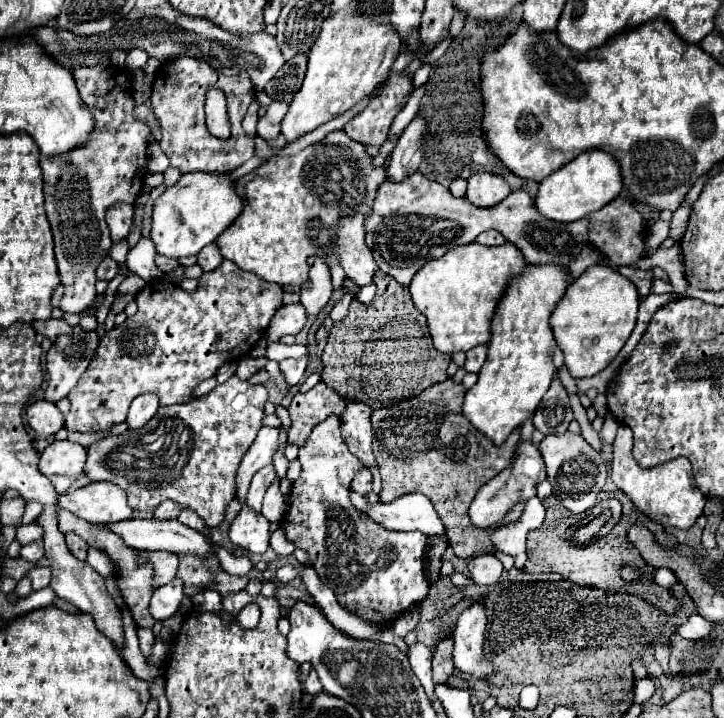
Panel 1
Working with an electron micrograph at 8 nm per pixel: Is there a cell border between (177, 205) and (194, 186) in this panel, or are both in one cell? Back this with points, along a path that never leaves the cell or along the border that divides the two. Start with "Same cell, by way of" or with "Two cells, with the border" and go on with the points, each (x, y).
Same cell, by way of (186, 197)

